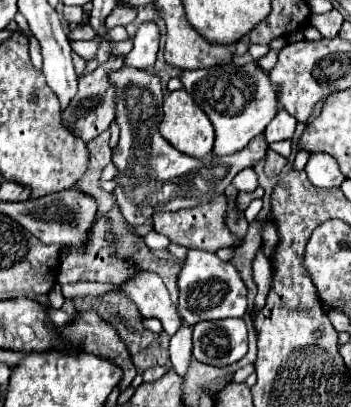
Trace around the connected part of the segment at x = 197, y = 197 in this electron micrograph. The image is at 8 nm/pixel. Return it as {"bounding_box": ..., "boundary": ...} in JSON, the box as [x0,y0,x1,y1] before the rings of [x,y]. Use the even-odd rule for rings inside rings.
{"bounding_box":[110,67,266,226],"boundary":[[[124,67],[110,74],[110,80],[116,88],[116,124],[120,128],[120,142],[118,148],[112,152],[112,162],[118,168],[114,178],[116,188],[114,196],[120,206],[122,216],[130,226],[142,226],[154,210],[184,210],[208,202],[210,196],[222,192],[232,178],[256,164],[264,158],[266,144],[262,138],[254,138],[250,144],[258,144],[258,150],[252,150],[248,144],[246,148],[228,154],[228,156],[210,156],[210,158],[186,158],[186,154],[174,150],[158,132],[158,124],[162,120],[162,86],[160,80],[152,72],[141,69]],[[172,184],[176,188],[164,188]]]}

